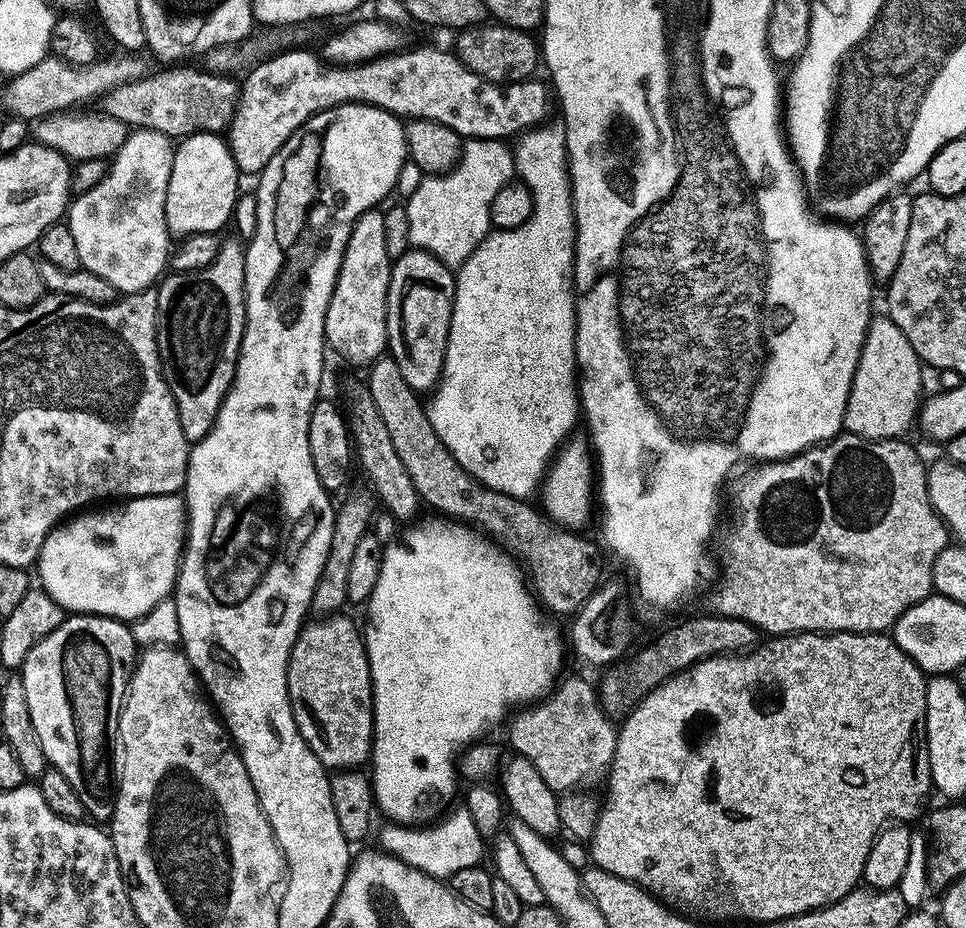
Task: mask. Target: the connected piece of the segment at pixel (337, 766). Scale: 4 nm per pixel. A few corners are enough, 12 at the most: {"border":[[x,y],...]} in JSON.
{"border":[[305,623],[288,697],[328,770],[372,755],[372,680],[361,625]]}

